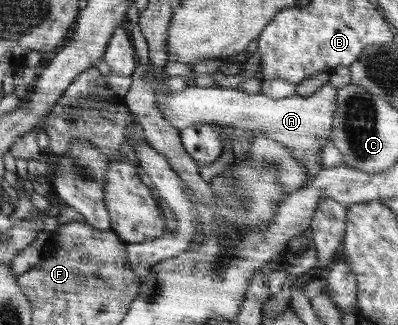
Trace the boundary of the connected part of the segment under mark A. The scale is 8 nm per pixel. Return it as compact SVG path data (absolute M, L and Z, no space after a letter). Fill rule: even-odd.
M330 82L323 84L314 94L303 97L296 94L286 98L273 99L262 93L250 95L237 88L222 87L186 87L182 91L159 90L155 87L155 103L162 116L177 129L188 128L198 123L220 124L223 127L231 126L237 131L268 131L268 135L282 144L288 145L299 160L305 160L306 168L314 164L322 164L322 150L326 140L330 138L333 129L333 118L337 105L337 89Z

